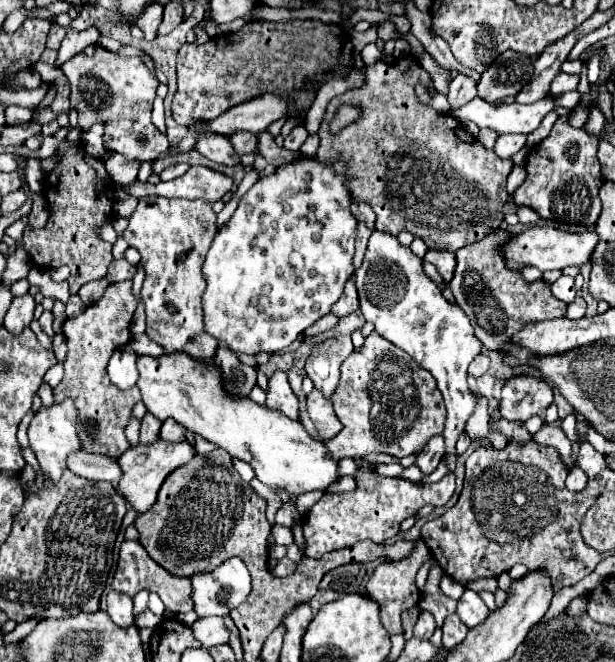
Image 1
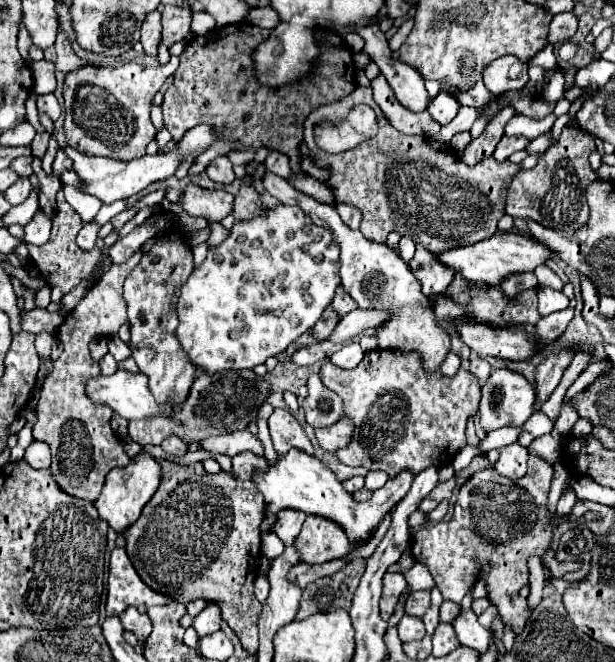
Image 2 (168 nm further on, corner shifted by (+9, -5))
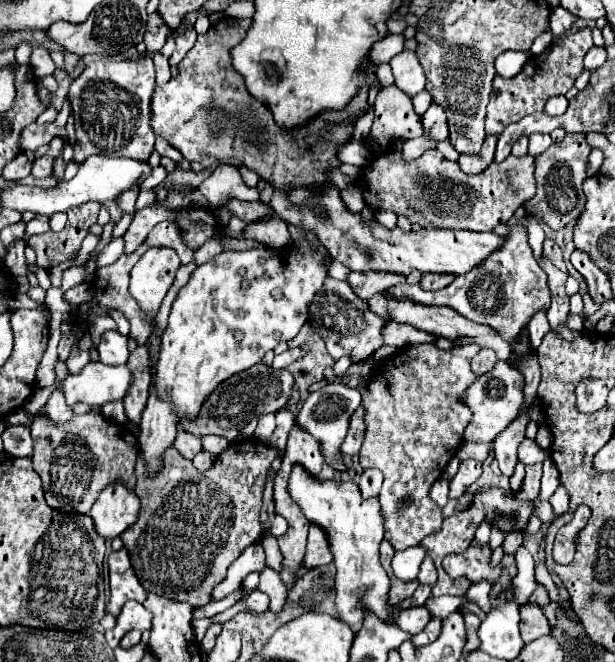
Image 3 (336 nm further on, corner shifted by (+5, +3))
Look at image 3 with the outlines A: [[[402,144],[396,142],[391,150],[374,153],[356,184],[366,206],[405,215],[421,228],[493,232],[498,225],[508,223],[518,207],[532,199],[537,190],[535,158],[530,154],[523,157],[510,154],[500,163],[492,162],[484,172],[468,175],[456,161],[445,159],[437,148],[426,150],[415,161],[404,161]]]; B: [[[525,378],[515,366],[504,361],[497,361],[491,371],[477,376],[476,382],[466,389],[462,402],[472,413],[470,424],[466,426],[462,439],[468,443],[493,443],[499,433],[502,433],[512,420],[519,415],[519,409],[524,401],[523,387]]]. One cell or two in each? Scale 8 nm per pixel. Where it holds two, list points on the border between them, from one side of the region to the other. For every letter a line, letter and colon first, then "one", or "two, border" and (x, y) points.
A: one
B: one

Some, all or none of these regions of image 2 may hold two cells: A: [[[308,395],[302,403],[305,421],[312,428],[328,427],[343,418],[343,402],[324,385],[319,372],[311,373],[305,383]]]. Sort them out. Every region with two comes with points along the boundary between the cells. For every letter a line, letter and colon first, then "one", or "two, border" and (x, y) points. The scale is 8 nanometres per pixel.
A: one

